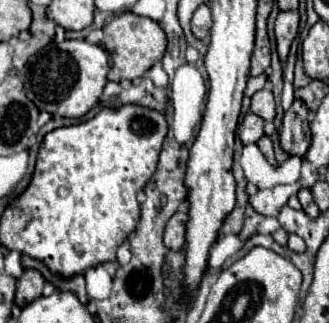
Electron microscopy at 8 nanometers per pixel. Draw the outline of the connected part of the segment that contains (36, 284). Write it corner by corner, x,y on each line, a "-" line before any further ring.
36,269
24,271
24,275
18,279
16,285
16,305
26,307
28,303
42,297
42,287
44,287
44,279

